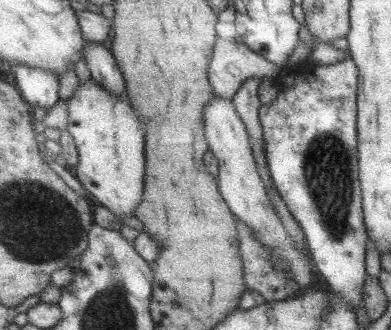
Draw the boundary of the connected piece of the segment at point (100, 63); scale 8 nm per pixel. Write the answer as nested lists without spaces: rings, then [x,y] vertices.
[[[103,42],[88,43],[85,57],[94,80],[107,86],[113,95],[128,94],[128,80],[113,49],[106,48]]]

